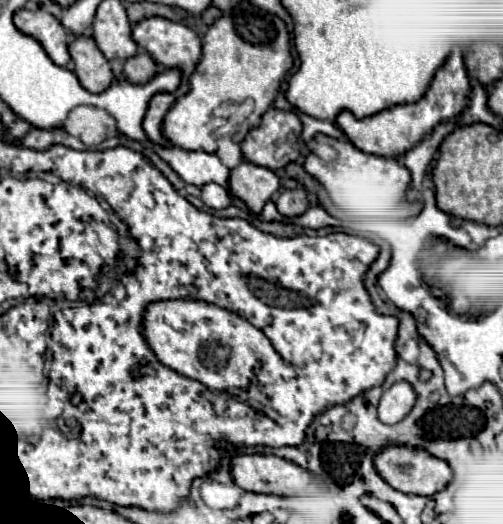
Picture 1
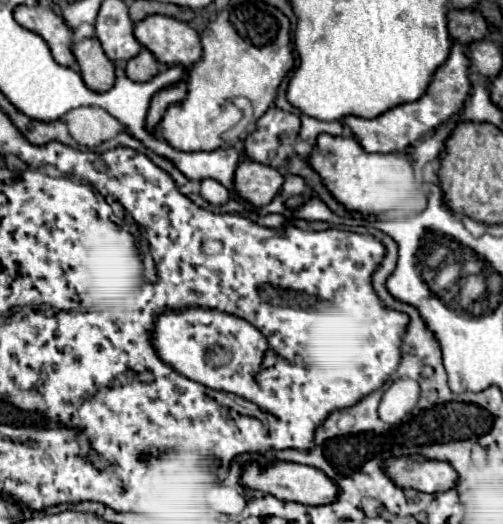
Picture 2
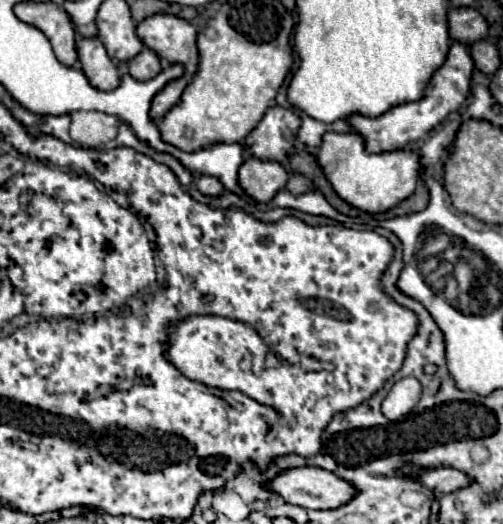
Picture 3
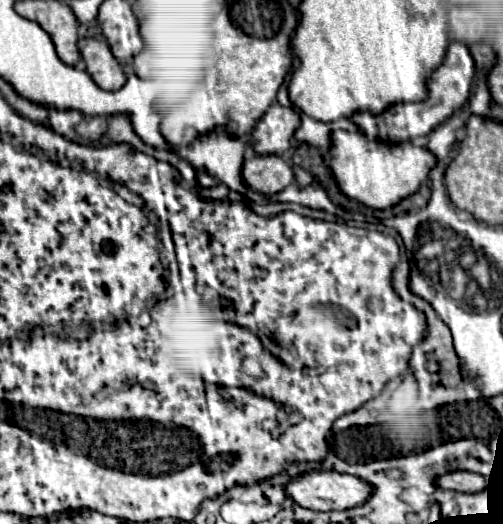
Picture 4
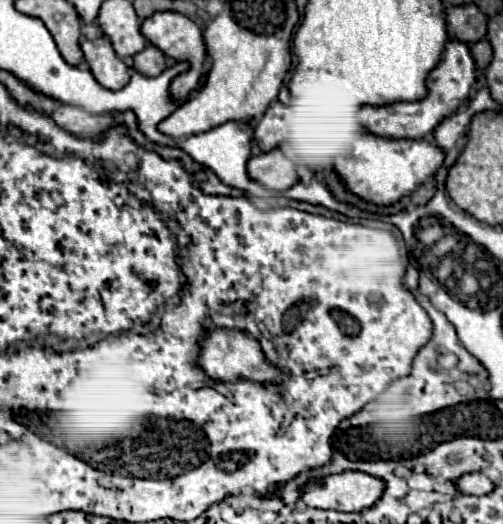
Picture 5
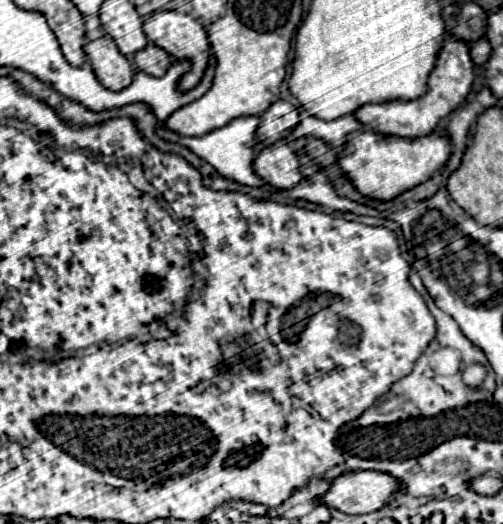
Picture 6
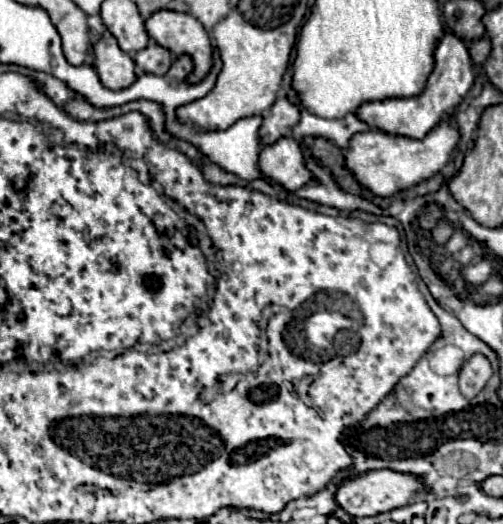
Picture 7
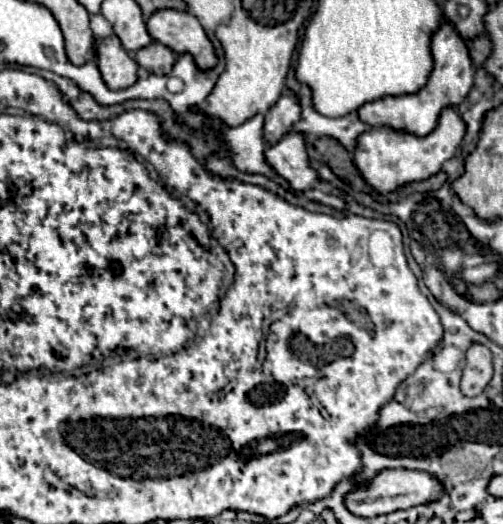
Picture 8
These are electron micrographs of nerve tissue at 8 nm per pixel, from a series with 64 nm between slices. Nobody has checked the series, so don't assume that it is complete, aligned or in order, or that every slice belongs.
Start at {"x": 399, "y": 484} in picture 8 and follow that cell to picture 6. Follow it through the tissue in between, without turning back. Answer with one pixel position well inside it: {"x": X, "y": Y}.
{"x": 360, "y": 492}

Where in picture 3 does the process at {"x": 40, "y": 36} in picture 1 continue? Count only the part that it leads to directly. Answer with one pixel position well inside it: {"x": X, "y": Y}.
{"x": 52, "y": 20}

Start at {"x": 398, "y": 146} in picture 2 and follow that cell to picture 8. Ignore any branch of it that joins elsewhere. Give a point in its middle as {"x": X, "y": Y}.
{"x": 453, "y": 77}

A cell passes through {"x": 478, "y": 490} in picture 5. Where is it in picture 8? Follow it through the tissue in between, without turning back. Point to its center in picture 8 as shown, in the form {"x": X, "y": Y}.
{"x": 500, "y": 487}

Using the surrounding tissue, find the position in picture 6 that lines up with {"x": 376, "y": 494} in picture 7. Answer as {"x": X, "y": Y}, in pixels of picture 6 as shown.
{"x": 376, "y": 494}

